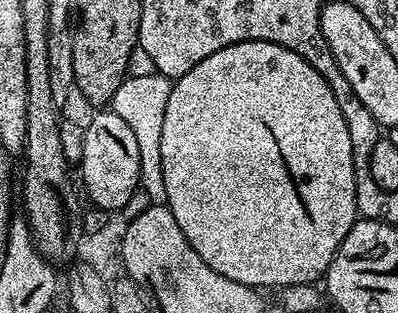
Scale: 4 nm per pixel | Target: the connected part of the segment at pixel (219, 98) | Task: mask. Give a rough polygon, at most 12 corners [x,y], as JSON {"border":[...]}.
{"border":[[275,42],[172,81],[167,207],[250,288],[359,219],[327,82]]}

